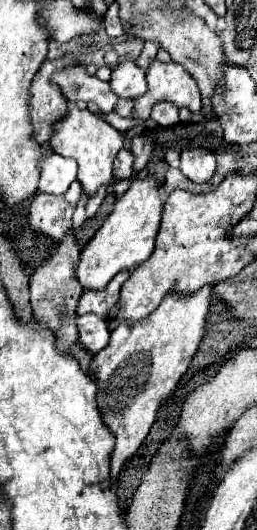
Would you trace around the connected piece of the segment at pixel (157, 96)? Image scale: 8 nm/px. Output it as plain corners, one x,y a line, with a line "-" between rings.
151,61
147,71
147,93
135,97
133,119
149,119
153,103
165,99
177,107
189,107
193,113
201,111
201,91
197,81
175,61

